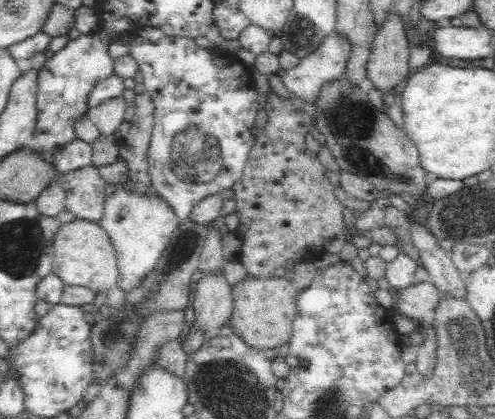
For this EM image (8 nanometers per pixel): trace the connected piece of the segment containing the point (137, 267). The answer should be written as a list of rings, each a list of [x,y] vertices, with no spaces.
[[[116,189],[113,193],[104,195],[104,208],[99,224],[116,251],[119,268],[116,286],[119,289],[125,293],[131,292],[149,271],[153,271],[179,221],[165,200],[152,191],[138,195],[132,191]]]

